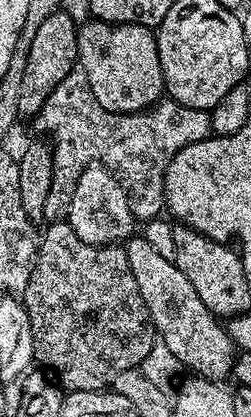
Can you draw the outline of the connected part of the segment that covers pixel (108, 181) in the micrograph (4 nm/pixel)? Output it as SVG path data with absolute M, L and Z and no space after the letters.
M100 164L88 166L81 174L73 189L67 221L75 236L79 236L79 240L87 240L87 244L92 246L121 244L135 234L135 219L127 200L127 192L123 192L117 177Z

